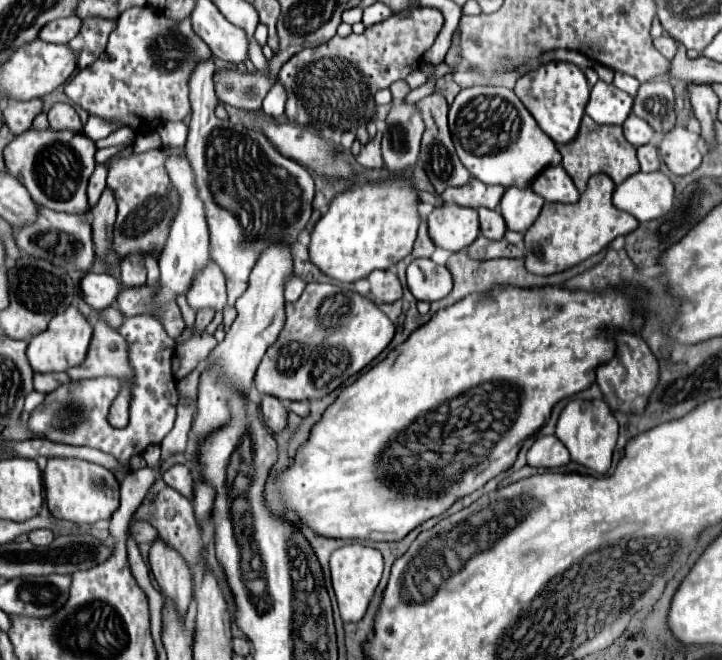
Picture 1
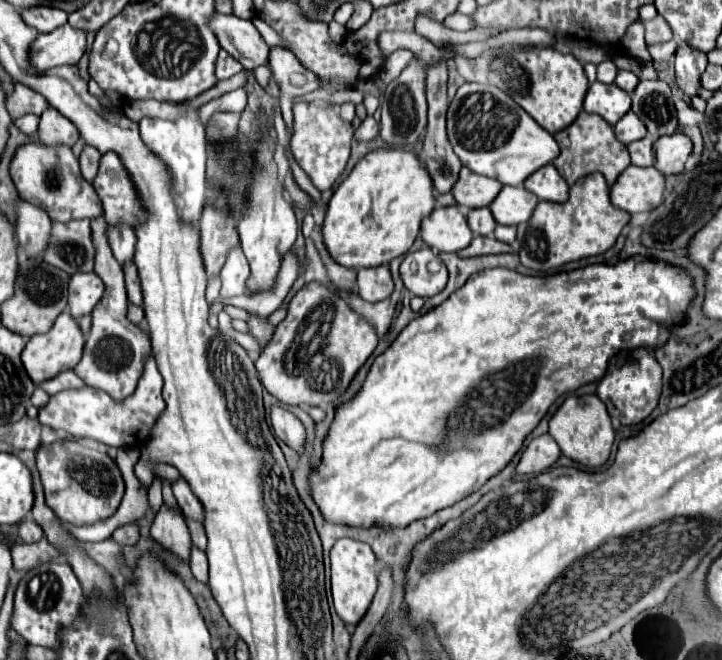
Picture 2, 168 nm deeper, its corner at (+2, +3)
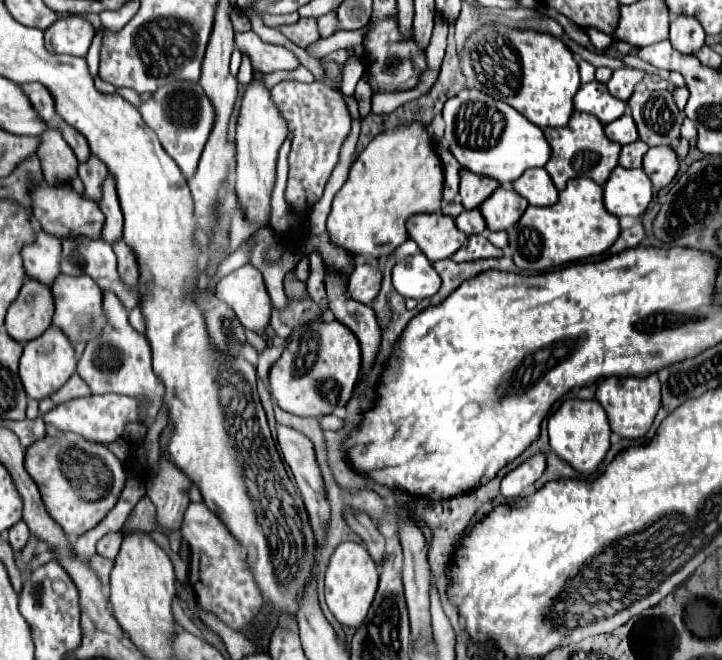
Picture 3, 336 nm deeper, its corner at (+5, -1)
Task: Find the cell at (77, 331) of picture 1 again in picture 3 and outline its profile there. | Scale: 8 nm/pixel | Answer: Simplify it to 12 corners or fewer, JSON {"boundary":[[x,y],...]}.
{"boundary":[[50,326],[24,346],[20,380],[42,400],[76,370],[74,348]]}

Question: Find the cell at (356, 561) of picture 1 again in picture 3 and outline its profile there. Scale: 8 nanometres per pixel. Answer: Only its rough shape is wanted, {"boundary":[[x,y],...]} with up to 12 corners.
{"boundary":[[356,542],[326,570],[326,604],[344,626],[368,614],[378,566]]}

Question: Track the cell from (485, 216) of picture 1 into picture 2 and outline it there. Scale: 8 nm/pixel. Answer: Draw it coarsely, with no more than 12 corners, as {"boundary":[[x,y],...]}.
{"boundary":[[489,208],[469,210],[475,236],[491,236],[497,228]]}

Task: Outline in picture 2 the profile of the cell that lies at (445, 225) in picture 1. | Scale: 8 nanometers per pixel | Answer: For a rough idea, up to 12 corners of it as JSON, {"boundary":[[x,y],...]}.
{"boundary":[[453,204],[421,222],[421,238],[439,252],[473,240],[467,216]]}

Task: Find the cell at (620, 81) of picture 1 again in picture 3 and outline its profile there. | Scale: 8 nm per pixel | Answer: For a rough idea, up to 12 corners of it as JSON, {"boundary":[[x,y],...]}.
{"boundary":[[614,70],[606,86],[614,98],[626,102],[646,74]]}

